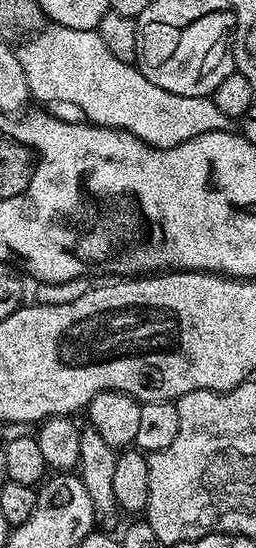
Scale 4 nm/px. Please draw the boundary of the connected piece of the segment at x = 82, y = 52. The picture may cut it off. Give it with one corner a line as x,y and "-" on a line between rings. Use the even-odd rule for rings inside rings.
48,26
27,37
24,45
16,48
18,62
22,62
22,71
26,73
26,82
32,91
33,101
41,100
44,106
54,102
74,102
84,111
87,123
97,128
118,128
121,132
132,132
154,148
173,148
190,138
198,138
198,134
207,132
223,132
230,121
218,106
214,106
211,96
183,96
170,94
170,90
162,90
162,86
154,86
150,78
140,73
136,64
118,62
110,50
106,50
106,42
102,42
99,31
70,30
59,26

